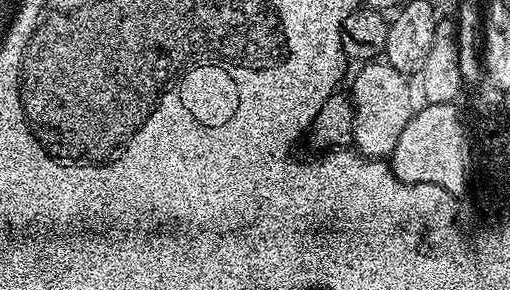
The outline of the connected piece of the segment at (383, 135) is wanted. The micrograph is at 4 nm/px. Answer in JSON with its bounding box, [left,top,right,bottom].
[349,59,413,159]

